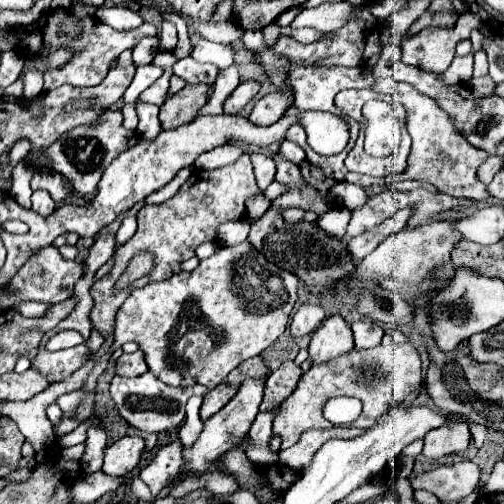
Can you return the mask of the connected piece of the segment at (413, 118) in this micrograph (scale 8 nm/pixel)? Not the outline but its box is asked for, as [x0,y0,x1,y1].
[389,84,487,202]

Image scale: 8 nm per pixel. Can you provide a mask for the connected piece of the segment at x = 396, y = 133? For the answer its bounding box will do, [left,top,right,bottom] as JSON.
[365,100,401,156]

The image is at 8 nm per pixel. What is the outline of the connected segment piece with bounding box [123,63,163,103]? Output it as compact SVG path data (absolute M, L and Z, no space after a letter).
M152 63L137 67L129 88L123 94L124 103L134 102L141 92L151 86L162 73L163 69Z

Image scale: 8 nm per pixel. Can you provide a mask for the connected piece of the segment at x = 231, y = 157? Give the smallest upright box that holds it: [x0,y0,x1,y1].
[195,144,241,168]

